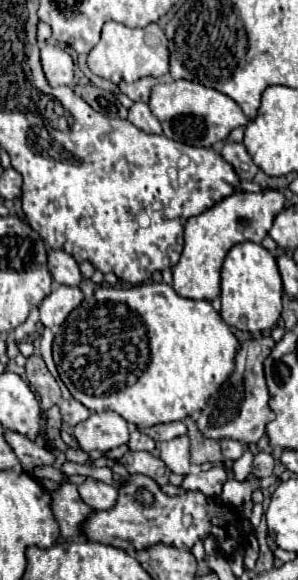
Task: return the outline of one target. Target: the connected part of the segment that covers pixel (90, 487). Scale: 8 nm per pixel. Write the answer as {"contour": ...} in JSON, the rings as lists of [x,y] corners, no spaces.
{"contour":[[[86,478],[80,486],[78,486],[80,498],[84,504],[88,504],[94,510],[108,510],[112,508],[112,504],[116,504],[116,488],[110,484],[104,484],[100,480],[94,478]]]}

